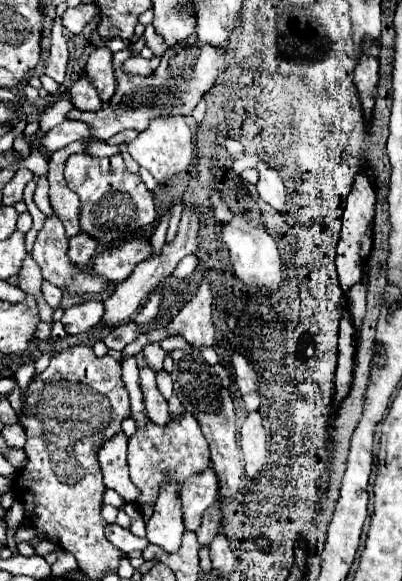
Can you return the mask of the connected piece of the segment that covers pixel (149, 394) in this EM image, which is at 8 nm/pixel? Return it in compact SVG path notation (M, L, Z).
M142 353L136 355L136 361L138 361L138 369L140 369L140 387L144 393L146 415L156 425L168 425L168 419L170 419L168 403L164 401L164 397L160 395L160 391L156 387L156 373L152 373L152 369L146 365Z

